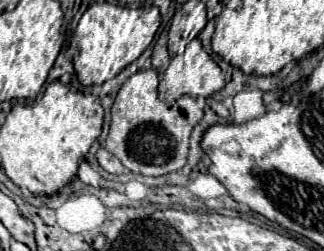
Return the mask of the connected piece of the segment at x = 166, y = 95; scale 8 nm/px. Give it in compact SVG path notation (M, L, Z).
M200 40L186 46L184 54L174 56L160 80L160 100L174 102L188 94L192 98L208 98L226 84L220 66L202 50Z

